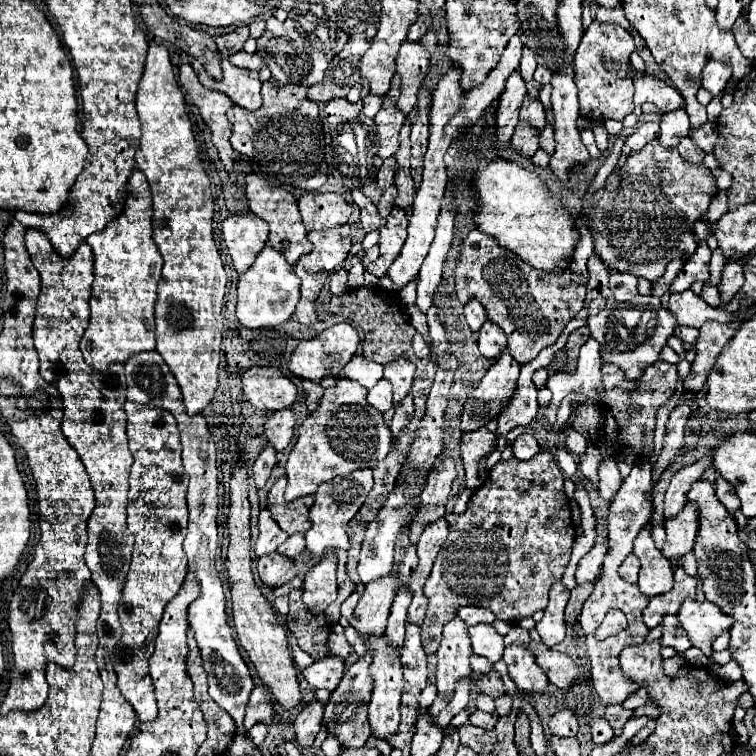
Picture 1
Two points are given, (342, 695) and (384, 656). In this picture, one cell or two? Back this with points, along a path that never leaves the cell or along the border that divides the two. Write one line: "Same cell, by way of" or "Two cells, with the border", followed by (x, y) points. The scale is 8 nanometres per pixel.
Two cells, with the border (368, 649), (374, 652), (374, 660), (370, 667), (374, 688), (372, 689), (372, 696), (368, 707), (368, 723), (371, 734)

